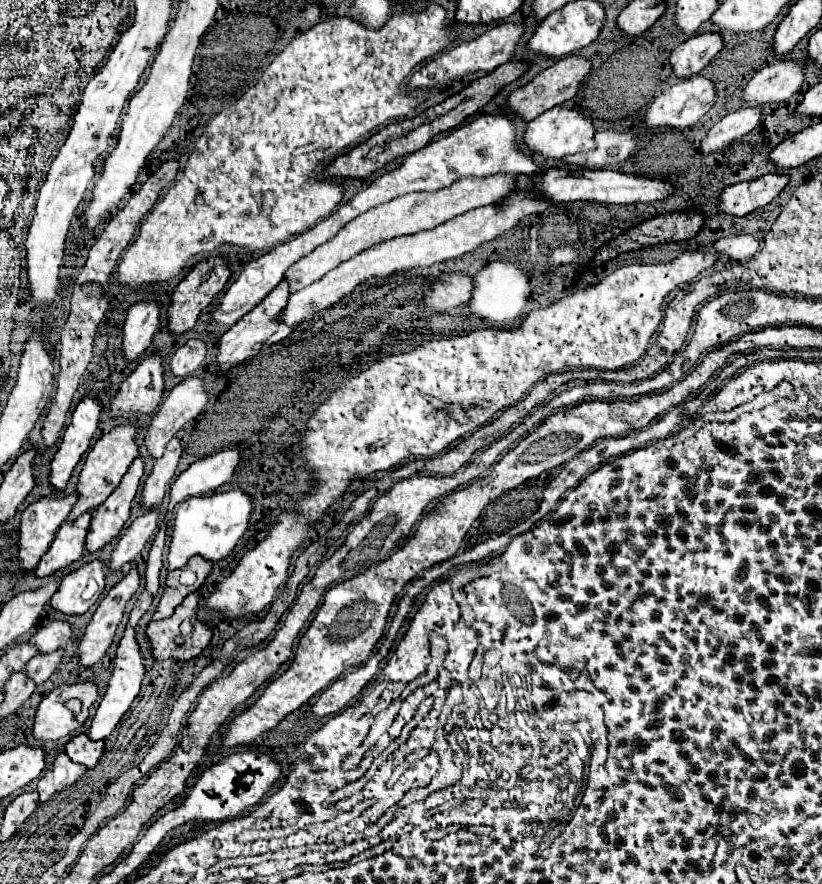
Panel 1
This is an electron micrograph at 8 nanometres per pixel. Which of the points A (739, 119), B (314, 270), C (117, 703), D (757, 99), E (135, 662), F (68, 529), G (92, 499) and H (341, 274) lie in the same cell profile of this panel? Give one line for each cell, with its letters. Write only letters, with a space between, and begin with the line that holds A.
A
B
C E
D
F
G
H

